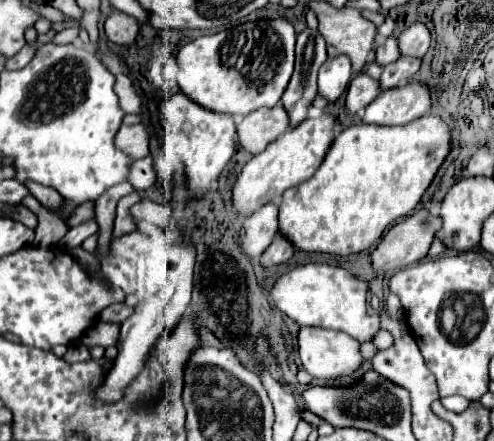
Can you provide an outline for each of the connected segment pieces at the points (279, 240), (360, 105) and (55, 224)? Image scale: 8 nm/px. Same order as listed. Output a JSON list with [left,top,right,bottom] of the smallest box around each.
[[260,236,294,268],[346,72,378,114],[22,196,68,248]]

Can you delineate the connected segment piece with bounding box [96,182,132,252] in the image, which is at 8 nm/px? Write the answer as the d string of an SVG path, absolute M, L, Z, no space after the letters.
M130 182L124 184L116 184L112 188L108 188L108 192L104 192L104 196L100 196L96 200L96 222L100 226L100 238L98 238L98 248L102 252L108 250L110 244L110 236L112 236L112 226L114 226L114 214L116 214L116 204L122 196L130 194L132 186Z

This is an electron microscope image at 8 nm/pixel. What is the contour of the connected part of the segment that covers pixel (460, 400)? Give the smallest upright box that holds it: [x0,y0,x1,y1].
[440,395,470,413]

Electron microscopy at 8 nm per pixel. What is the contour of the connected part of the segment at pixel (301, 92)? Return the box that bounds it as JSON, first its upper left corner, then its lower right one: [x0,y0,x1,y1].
[280,28,326,128]

